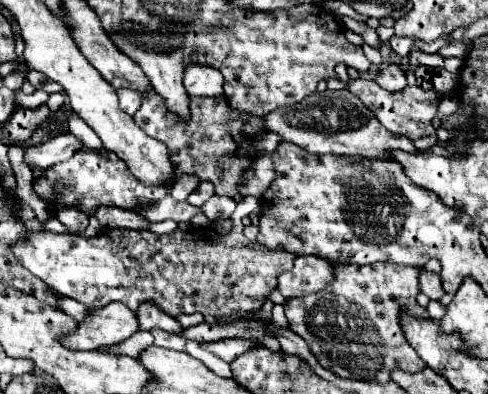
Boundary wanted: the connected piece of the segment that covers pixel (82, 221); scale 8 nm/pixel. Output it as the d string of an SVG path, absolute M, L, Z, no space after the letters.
M66 208L66 210L60 210L56 214L56 218L66 226L68 232L72 234L82 234L88 226L88 216L80 210L74 210L74 208Z

